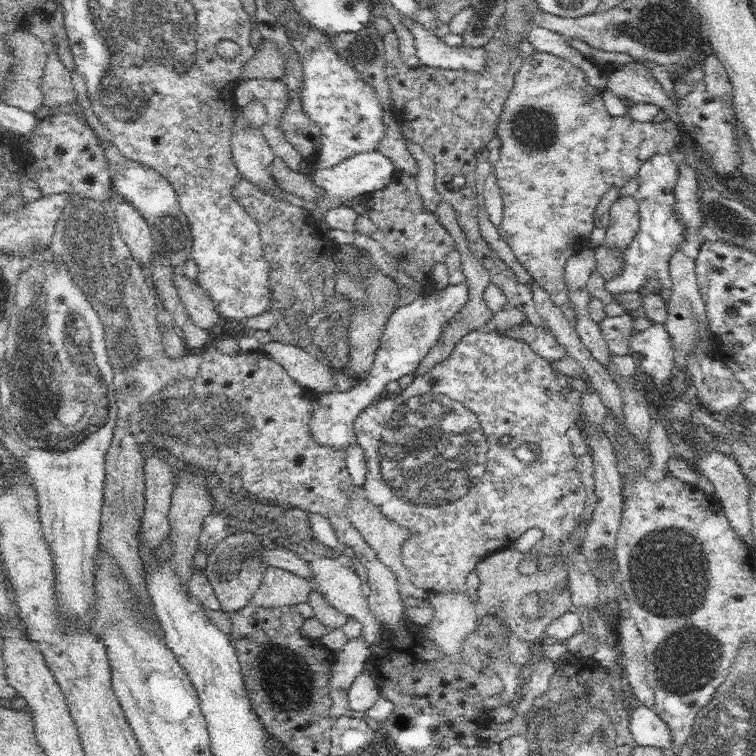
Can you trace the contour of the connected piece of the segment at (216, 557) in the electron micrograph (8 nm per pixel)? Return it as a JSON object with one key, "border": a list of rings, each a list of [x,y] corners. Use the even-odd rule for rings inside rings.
{"border":[[[244,527],[238,533],[221,540],[208,555],[204,574],[220,601],[221,609],[227,613],[244,608],[262,583],[265,570],[262,550],[265,548],[258,534],[259,530],[256,528]]]}

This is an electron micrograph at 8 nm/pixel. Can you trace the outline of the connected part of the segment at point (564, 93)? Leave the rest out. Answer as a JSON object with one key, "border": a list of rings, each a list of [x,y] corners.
{"border":[[[536,50],[534,54],[525,56],[515,74],[496,134],[502,142],[494,172],[503,198],[499,235],[564,317],[570,323],[576,323],[577,313],[569,298],[564,268],[570,256],[589,245],[598,202],[610,188],[621,188],[632,178],[636,179],[640,166],[654,154],[669,154],[676,144],[682,143],[681,129],[668,118],[654,123],[610,115],[600,90],[586,80],[582,70],[563,58]]]}

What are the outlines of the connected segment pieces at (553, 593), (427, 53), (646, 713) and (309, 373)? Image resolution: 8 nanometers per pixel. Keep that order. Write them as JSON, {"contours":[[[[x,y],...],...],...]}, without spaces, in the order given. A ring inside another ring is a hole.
{"contours":[[[[511,546],[482,559],[476,565],[476,572],[480,579],[477,595],[482,613],[496,614],[500,611],[504,615],[503,621],[508,623],[511,634],[532,644],[543,639],[550,621],[561,617],[573,607],[572,593],[569,589],[569,573],[560,557],[550,566],[550,571],[542,571],[541,566],[538,566],[537,574],[520,575],[517,566],[528,557],[538,563],[537,556],[533,552],[529,551],[527,555],[522,554]]],[[[406,15],[401,18],[404,26],[413,34],[416,56],[426,66],[437,69],[468,70],[468,72],[482,72],[488,55],[484,47],[464,47],[464,45],[450,46],[442,38],[437,37],[422,27],[417,19]]],[[[640,705],[633,710],[632,718],[629,719],[629,729],[638,745],[653,746],[660,749],[671,747],[670,729],[658,717],[655,709]]],[[[268,342],[260,346],[260,351],[280,364],[296,384],[316,394],[337,390],[331,370],[324,362],[314,360],[304,348],[284,342]]]]}

